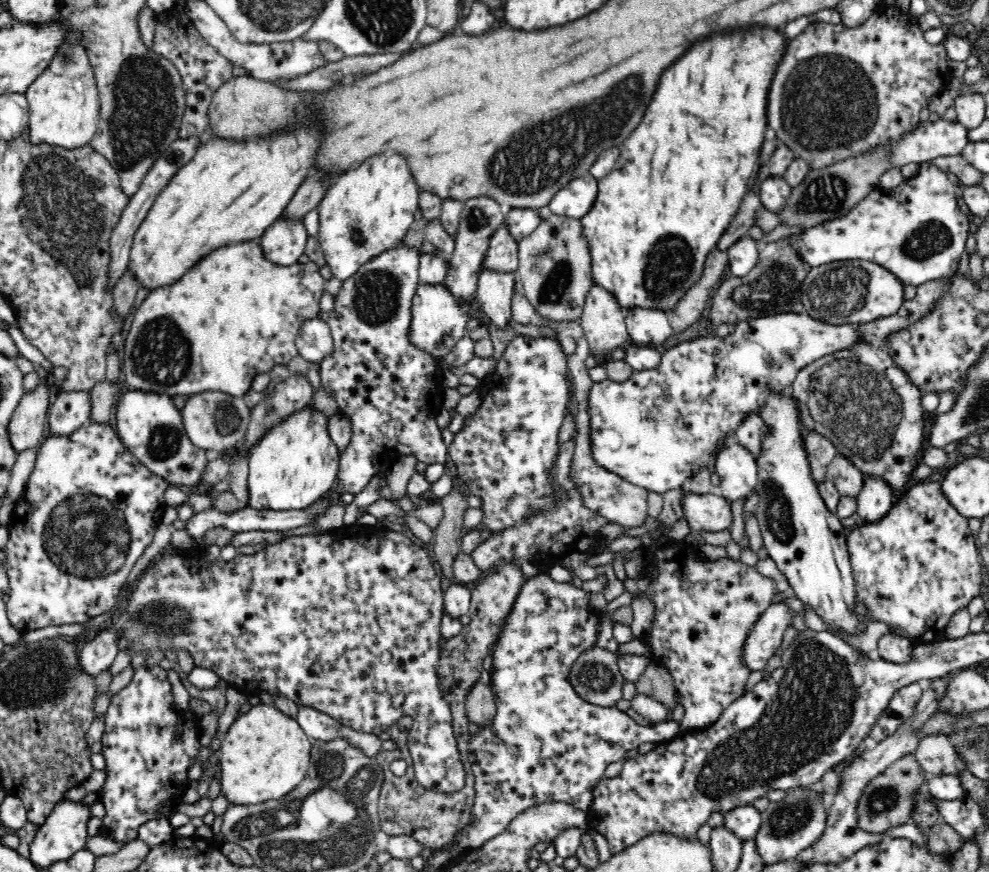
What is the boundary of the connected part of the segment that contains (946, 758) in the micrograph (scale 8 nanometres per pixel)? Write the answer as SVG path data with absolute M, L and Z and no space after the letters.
M935 734L917 742L916 759L929 776L939 774L959 774L955 762L956 751L949 735Z

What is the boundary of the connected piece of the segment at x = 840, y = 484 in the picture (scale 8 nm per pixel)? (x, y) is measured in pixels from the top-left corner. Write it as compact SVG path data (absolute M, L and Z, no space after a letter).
M843 455L834 458L826 473L828 479L841 495L855 496L861 491L863 473Z

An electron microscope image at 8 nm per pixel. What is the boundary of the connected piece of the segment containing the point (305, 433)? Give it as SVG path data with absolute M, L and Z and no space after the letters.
M309 404L268 428L249 455L249 505L258 510L289 511L310 507L333 488L339 468L339 449L330 437L330 416Z

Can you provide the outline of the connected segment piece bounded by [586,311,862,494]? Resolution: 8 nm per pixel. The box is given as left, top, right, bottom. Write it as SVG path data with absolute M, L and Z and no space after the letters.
M790 311L742 320L730 329L725 339L704 336L678 343L661 354L656 368L633 369L626 381L616 382L608 377L601 382L592 381L586 396L592 461L604 471L650 492L664 494L686 486L692 475L702 466L707 466L724 435L736 430L746 416L760 412L770 389L790 389L794 377L806 364L822 356L854 348L860 340L860 324L828 324L807 313Z

